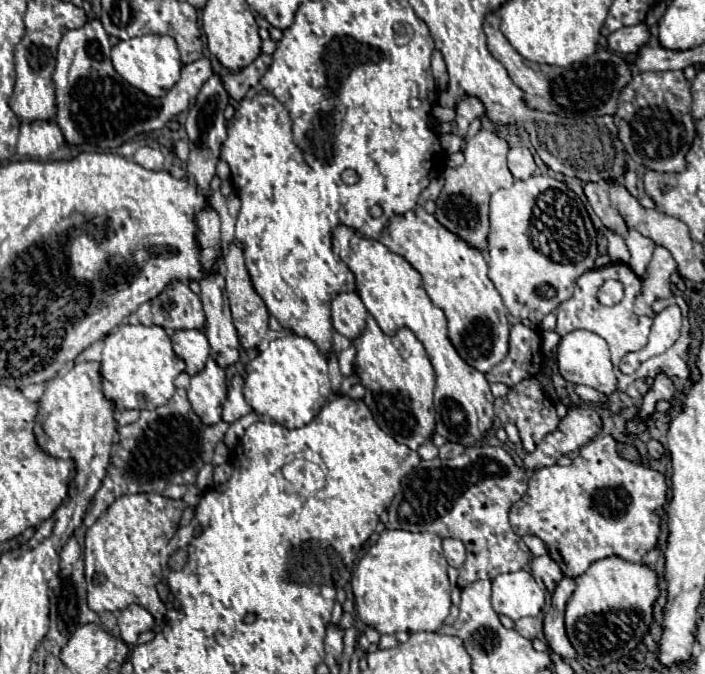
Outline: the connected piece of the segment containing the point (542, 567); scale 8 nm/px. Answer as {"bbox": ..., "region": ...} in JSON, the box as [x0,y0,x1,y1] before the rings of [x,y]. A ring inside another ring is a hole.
{"bbox":[531,555,563,591],"region":[[[549,555],[535,557],[531,563],[531,573],[533,573],[533,577],[539,577],[549,591],[553,591],[555,585],[559,583],[559,579],[563,579],[559,565]]]}

